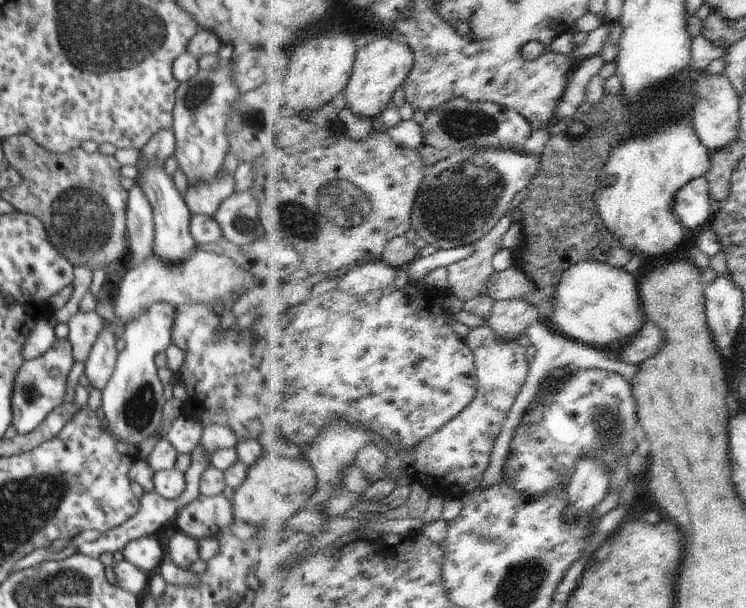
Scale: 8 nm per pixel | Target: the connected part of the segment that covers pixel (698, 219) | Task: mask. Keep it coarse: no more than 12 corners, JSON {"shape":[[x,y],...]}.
{"shape":[[710,178],[678,194],[677,214],[690,230],[710,222]]}

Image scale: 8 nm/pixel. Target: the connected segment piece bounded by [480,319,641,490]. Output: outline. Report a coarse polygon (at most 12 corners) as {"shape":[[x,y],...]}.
{"shape":[[545,319],[530,328],[537,349],[518,402],[493,452],[482,490],[505,479],[516,428],[556,369],[620,372],[641,365],[556,331]]}

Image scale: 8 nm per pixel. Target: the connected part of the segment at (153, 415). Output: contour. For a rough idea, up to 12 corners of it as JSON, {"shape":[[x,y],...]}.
{"shape":[[156,302],[124,326],[102,390],[110,434],[138,446],[166,403],[155,358],[176,307]]}

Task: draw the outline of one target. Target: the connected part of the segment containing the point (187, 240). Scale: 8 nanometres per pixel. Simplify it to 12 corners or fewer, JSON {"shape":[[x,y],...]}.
{"shape":[[158,164],[135,182],[154,220],[154,253],[178,264],[198,252],[190,210]]}

